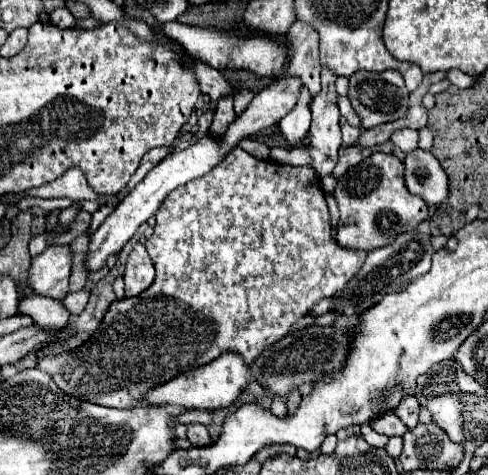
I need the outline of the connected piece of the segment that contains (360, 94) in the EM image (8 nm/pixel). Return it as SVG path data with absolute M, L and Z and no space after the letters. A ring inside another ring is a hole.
M386 69L382 73L372 73L372 71L356 71L350 75L350 85L348 85L348 99L352 103L352 109L358 113L362 127L370 129L380 123L396 121L406 115L408 111L408 89L404 85L404 79L398 71Z

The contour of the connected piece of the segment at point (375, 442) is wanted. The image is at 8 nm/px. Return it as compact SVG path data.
M370 425L362 427L362 437L364 437L364 441L366 441L368 445L372 445L372 447L376 447L376 449L382 449L382 447L388 443L388 439L386 439L384 435L380 437L376 431L372 431Z

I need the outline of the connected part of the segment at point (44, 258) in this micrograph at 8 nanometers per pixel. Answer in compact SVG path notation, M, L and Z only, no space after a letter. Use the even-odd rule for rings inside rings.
M48 247L40 255L32 257L32 265L28 269L28 285L34 293L64 299L68 295L68 277L70 277L72 255L70 247Z

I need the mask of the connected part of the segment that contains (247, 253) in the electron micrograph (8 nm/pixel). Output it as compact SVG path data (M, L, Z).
M240 147L230 149L230 153L210 173L176 187L162 201L162 207L156 211L156 227L154 227L152 237L146 241L146 249L148 249L148 253L154 261L154 267L156 267L156 279L154 279L152 287L146 289L144 293L140 293L138 297L114 301L110 305L108 313L104 315L98 331L82 347L78 347L70 353L56 355L56 357L42 357L40 359L38 369L52 375L52 379L58 381L62 391L68 391L68 395L74 395L78 399L86 399L86 401L92 401L92 403L98 403L104 407L130 409L130 407L142 405L142 395L146 391L150 391L150 387L166 383L172 377L180 375L182 371L202 367L226 351L240 355L244 359L244 363L250 367L270 345L274 345L278 339L282 339L288 333L288 329L292 327L292 323L302 319L312 305L316 305L320 299L334 295L340 287L344 287L354 277L354 273L358 273L358 267L362 267L362 263L366 259L366 251L352 251L352 249L338 247L338 243L334 243L334 239L330 235L330 211L326 205L324 193L320 189L318 175L310 167L294 167L294 165L282 165L282 163L274 163L274 161L254 159L252 155L242 151Z

